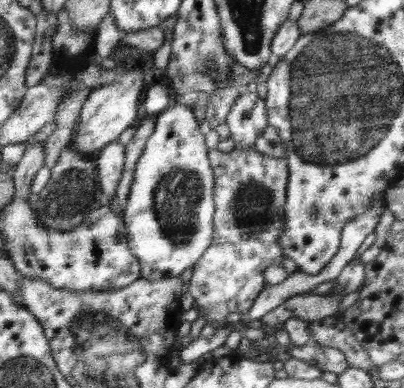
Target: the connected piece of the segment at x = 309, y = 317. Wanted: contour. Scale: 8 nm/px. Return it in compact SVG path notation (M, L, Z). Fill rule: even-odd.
M296 295L268 312L263 321L273 325L285 324L291 319L299 319L308 323L338 315L342 299L335 295Z

